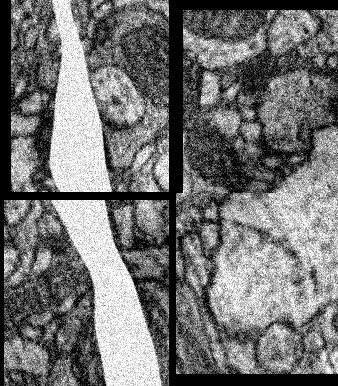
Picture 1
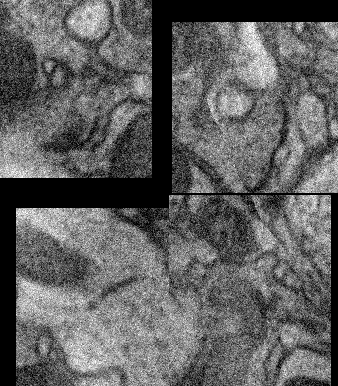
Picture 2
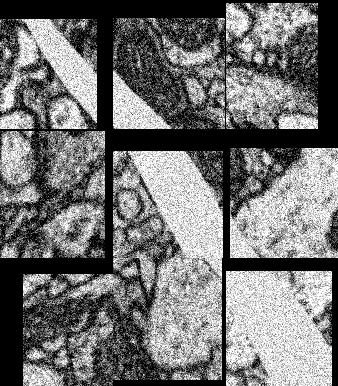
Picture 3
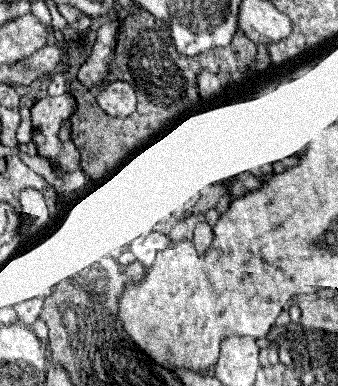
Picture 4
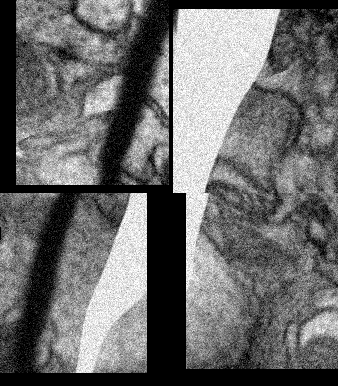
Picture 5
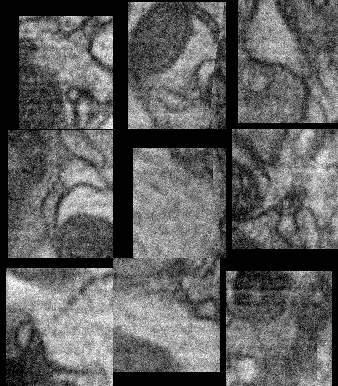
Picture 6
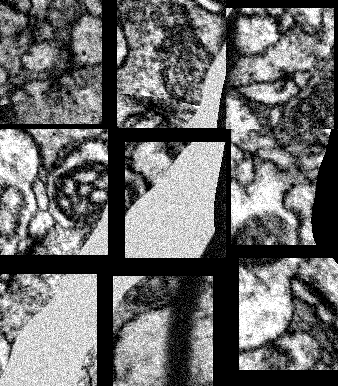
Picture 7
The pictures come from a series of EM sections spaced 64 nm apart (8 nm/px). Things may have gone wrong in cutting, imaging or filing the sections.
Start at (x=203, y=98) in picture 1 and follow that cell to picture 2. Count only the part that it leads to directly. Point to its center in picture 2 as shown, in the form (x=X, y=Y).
(x=142, y=87)

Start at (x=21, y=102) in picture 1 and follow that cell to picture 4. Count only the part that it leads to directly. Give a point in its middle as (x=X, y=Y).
(x=46, y=114)

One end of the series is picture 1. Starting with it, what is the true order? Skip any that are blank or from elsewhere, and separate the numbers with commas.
1, 3, 4, 2, 6, 5, 7

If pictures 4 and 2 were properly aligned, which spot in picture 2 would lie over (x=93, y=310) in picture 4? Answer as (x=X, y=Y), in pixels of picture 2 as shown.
(x=222, y=335)

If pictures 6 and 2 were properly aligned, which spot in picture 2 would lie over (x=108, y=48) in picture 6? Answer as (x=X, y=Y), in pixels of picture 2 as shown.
(x=83, y=19)

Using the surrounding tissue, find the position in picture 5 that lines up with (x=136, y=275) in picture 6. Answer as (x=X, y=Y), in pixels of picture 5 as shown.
(x=60, y=132)

